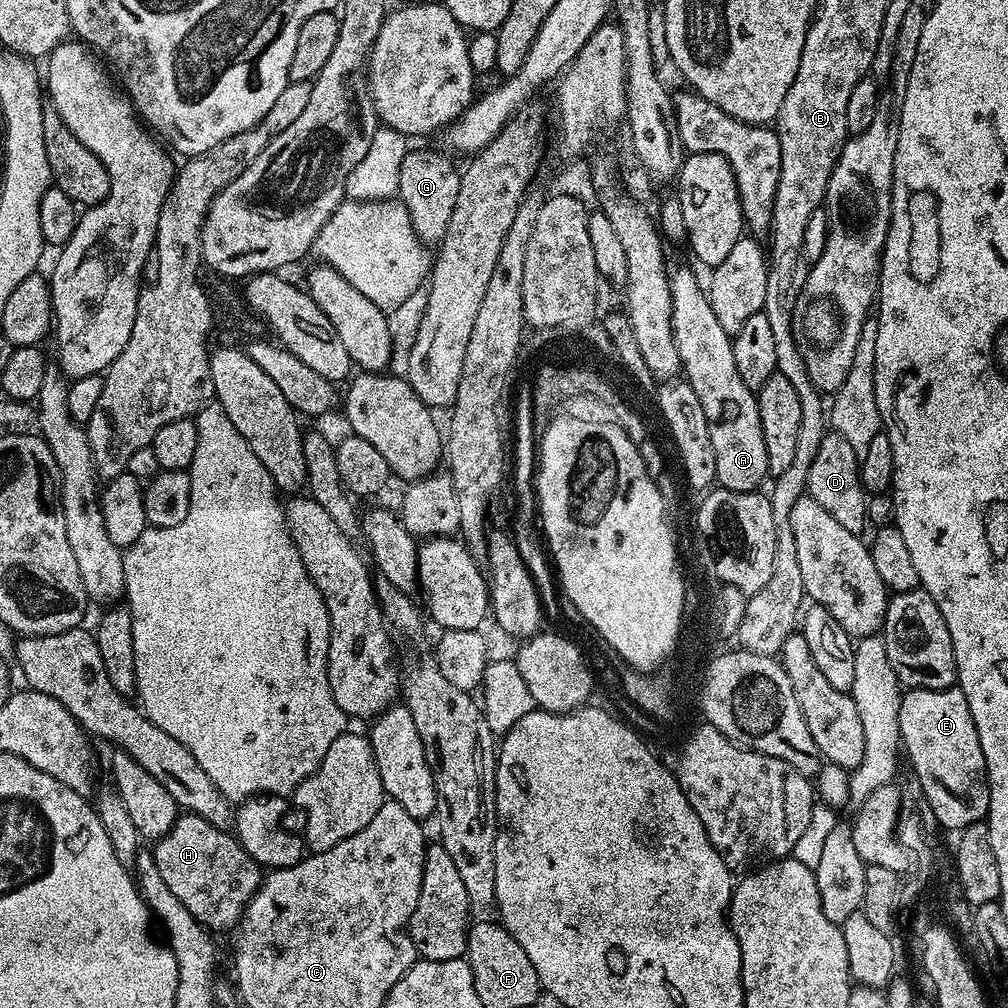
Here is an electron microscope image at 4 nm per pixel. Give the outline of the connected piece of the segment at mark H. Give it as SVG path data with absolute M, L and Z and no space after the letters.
M193 812L177 815L172 829L155 841L151 851L167 889L208 930L235 929L250 898L260 889L261 864L246 854L231 831L214 826Z

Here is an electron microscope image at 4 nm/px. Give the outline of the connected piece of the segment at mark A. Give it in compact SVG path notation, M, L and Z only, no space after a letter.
M680 268L671 273L672 282L672 329L678 346L678 354L686 382L698 394L702 402L702 414L706 414L706 426L710 430L710 446L714 446L714 466L716 467L716 484L722 488L739 492L754 492L761 487L763 480L769 479L766 462L766 441L762 438L762 418L758 418L756 392L742 382L738 366L734 366L732 337L722 330L714 310L710 310L707 291L696 281L696 276L688 268Z

